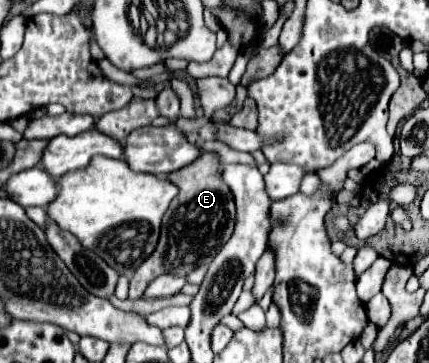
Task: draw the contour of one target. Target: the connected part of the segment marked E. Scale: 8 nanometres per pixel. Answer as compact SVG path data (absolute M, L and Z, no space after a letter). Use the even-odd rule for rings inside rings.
M216 152L202 154L200 160L196 160L194 164L168 174L168 180L174 182L180 188L180 194L176 196L176 200L172 200L168 212L164 214L162 234L160 234L160 240L158 240L158 246L156 246L154 254L148 260L144 260L144 264L136 270L134 278L130 280L130 294L128 294L130 300L140 300L144 296L146 286L154 278L158 278L160 274L174 272L174 274L186 276L194 268L212 262L212 258L216 256L216 252L230 240L230 236L234 232L234 226L236 226L236 204L234 204L234 196L232 196L232 190L222 180L222 164L220 164L220 156Z

